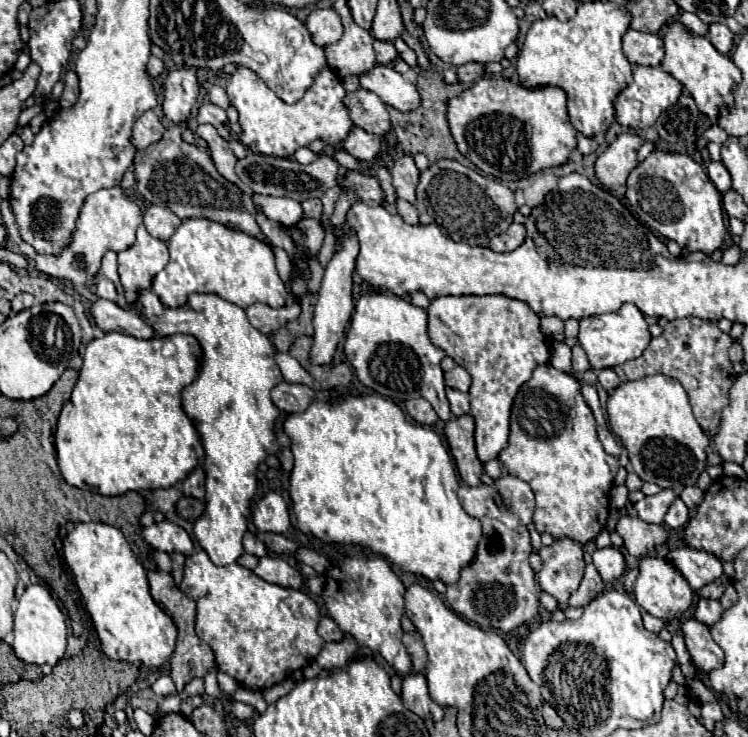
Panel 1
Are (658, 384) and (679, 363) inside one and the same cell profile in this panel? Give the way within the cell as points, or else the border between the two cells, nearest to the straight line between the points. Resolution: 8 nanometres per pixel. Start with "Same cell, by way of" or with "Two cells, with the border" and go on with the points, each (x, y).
Two cells, with the border (621, 383), (633, 382), (634, 380), (645, 378), (645, 375), (654, 374), (664, 374), (664, 376), (678, 380), (688, 393), (696, 422), (711, 437)

